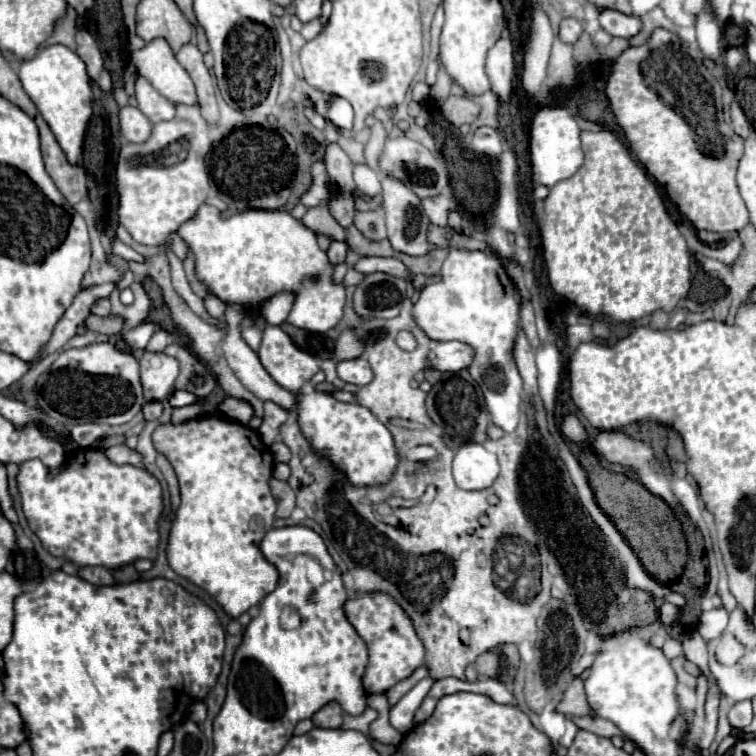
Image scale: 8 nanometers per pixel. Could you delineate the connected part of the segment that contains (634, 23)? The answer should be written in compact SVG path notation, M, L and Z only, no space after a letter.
M600 12L598 14L600 24L606 32L610 32L612 36L620 36L620 38L632 38L642 30L642 22L636 16L624 16L622 12Z

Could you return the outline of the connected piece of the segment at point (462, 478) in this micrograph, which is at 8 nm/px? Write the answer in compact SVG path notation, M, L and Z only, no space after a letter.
M466 442L454 456L454 480L464 490L488 488L500 472L498 458L484 444Z

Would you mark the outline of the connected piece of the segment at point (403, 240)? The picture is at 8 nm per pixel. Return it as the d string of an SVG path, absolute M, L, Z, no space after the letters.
M382 178L388 240L396 252L422 256L430 250L426 240L428 218L422 214L420 198L396 180Z

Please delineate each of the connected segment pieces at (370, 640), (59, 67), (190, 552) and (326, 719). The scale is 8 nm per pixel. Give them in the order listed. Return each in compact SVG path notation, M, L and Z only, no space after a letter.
M368 592L356 594L348 598L344 604L344 612L348 622L358 630L362 640L368 646L368 664L362 676L362 686L366 694L384 694L396 682L408 678L418 666L424 664L424 646L418 638L410 616L402 610L402 606L392 600L386 592Z
M48 46L40 50L32 60L26 60L18 68L18 78L24 92L40 110L42 118L56 136L70 164L76 164L82 156L82 140L86 124L92 116L92 88L88 84L88 72L82 58L66 46Z
M216 414L198 416L182 424L168 422L154 432L152 440L156 450L162 452L174 466L182 494L166 548L168 564L178 576L208 592L230 618L238 618L268 596L278 584L278 570L260 552L260 540L272 528L276 512L276 502L268 486L274 468L272 452L260 440L256 430Z
M328 702L326 706L322 706L314 716L312 716L312 722L314 726L318 728L340 728L342 724L342 708L338 702Z

